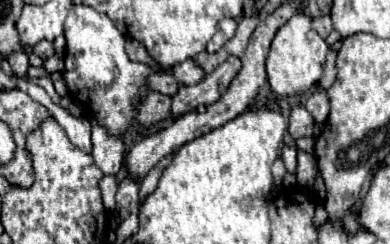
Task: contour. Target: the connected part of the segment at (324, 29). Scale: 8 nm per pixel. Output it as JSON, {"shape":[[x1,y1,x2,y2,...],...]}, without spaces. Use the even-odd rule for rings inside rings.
{"shape":[[330,16,314,18,314,20,312,20,312,28,314,28,322,38,326,38,326,36,332,32,332,20,330,20]]}

